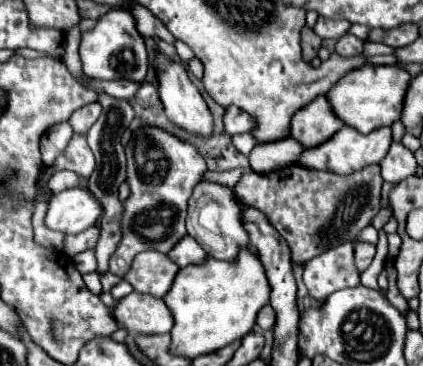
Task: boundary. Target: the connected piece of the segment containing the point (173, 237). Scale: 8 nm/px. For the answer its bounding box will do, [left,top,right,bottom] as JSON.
[111,126,207,278]

